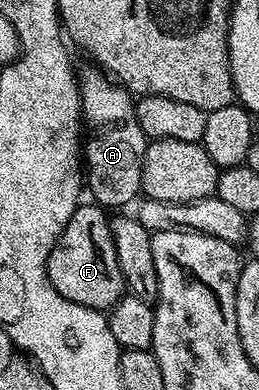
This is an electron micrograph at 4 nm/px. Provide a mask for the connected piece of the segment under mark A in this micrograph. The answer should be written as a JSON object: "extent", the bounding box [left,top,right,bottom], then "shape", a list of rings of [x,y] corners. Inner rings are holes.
{"extent":[78,67,149,210],"shape":[[[91,67],[85,72],[81,71],[78,76],[80,107],[83,119],[87,121],[86,143],[82,148],[82,160],[86,165],[86,188],[92,191],[91,199],[99,207],[105,210],[124,210],[132,199],[135,201],[141,195],[142,162],[149,141],[142,126],[138,126],[136,100],[132,93],[113,83],[99,67]]]}

